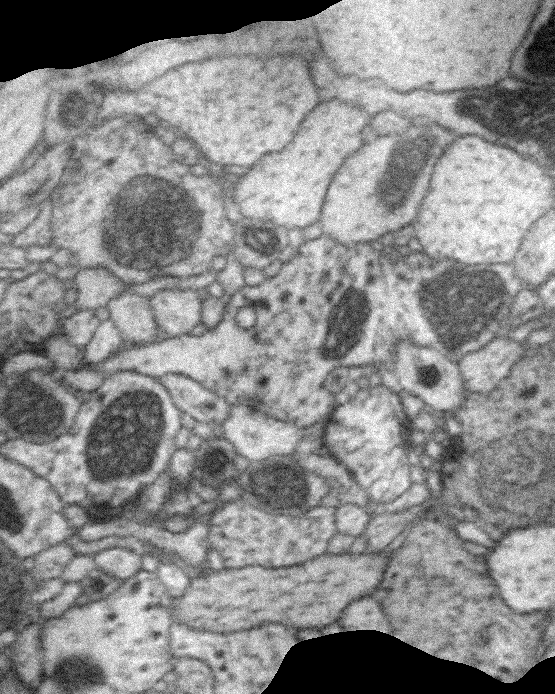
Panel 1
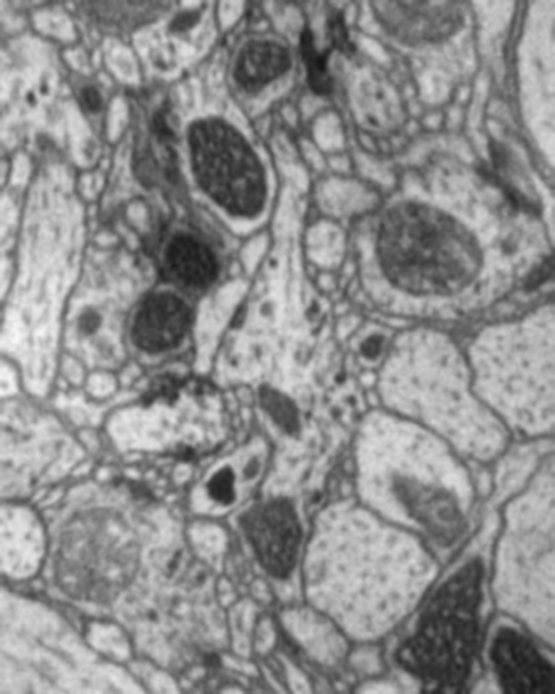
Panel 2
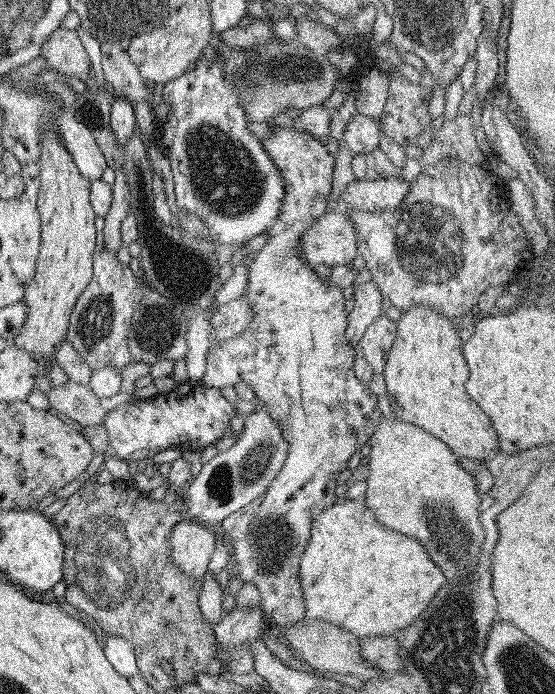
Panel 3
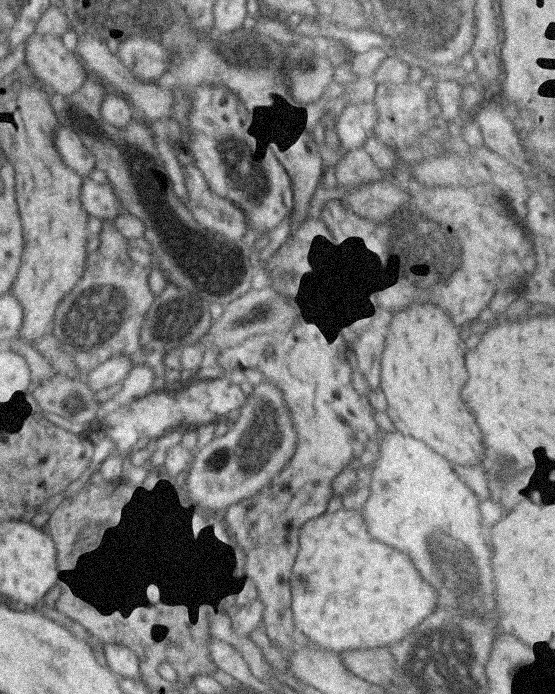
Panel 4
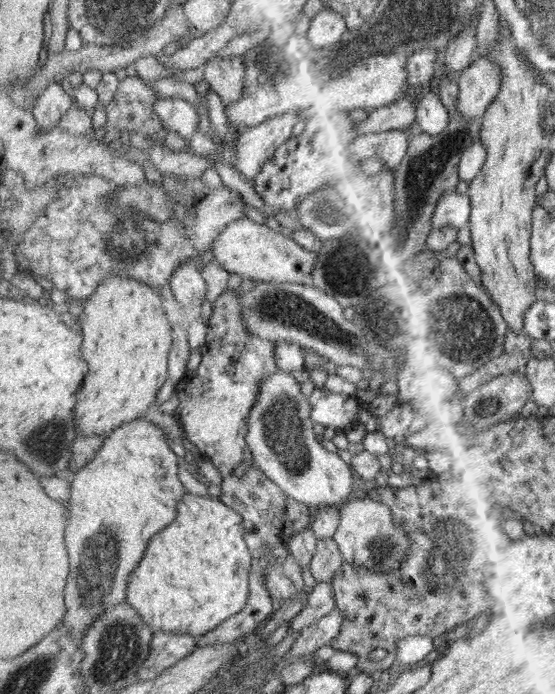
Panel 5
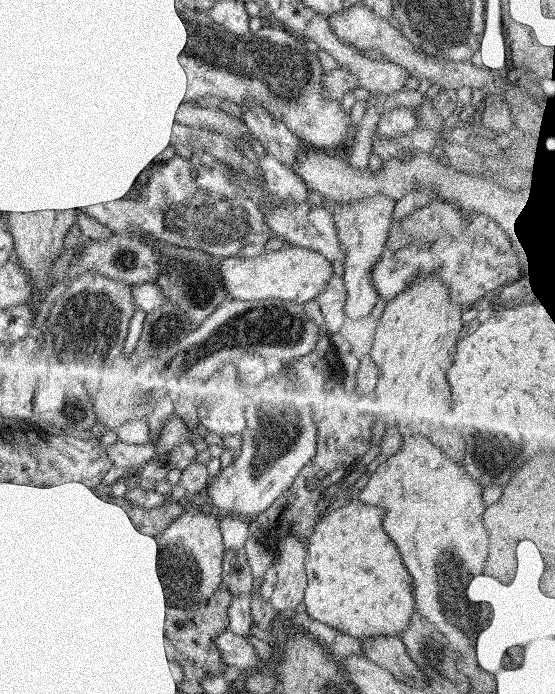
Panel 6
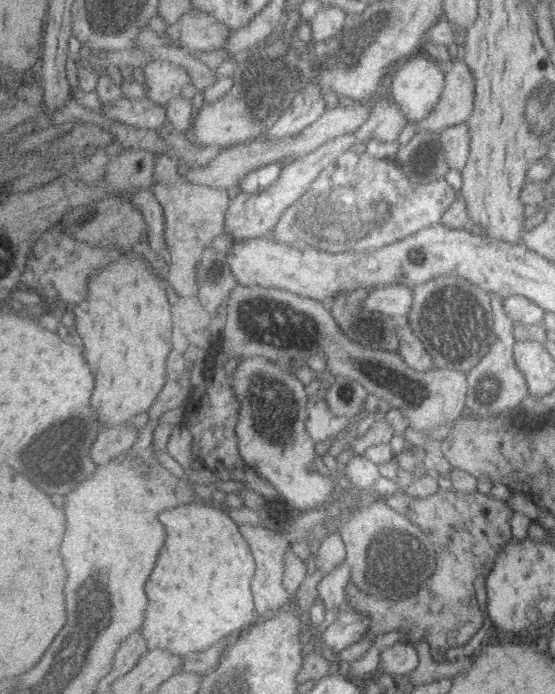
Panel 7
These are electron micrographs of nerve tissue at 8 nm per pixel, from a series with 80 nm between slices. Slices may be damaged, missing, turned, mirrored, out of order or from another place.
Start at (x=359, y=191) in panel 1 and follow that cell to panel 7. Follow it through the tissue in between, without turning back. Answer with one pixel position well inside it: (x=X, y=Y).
(x=112, y=536)

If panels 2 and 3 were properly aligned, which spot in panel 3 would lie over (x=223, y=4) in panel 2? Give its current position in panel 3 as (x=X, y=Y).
(x=219, y=2)

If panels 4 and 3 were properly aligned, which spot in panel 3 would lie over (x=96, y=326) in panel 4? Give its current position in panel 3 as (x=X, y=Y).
(x=100, y=328)

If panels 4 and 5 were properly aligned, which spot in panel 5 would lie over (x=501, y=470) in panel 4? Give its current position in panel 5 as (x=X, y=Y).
(x=48, y=447)

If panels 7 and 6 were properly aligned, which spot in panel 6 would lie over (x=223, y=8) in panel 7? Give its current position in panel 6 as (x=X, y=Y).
(x=336, y=5)

